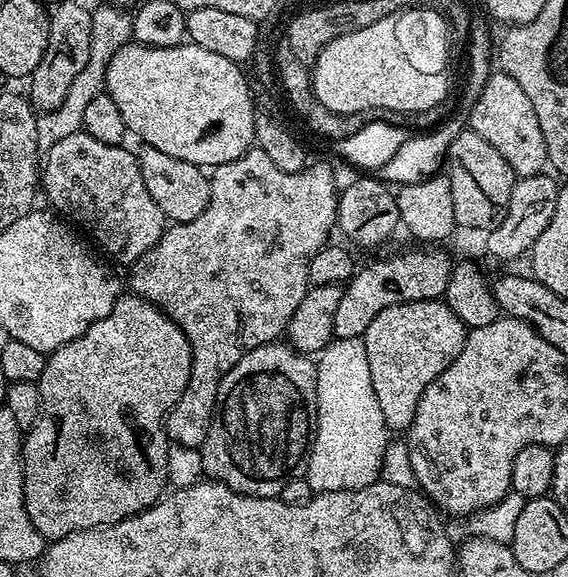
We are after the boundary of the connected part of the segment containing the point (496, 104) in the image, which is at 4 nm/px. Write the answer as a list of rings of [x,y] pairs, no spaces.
[[[501,69],[487,76],[485,89],[481,89],[477,101],[469,108],[469,127],[505,157],[516,176],[537,175],[548,166],[545,136],[541,134],[537,113],[533,113],[533,105],[521,85]]]

